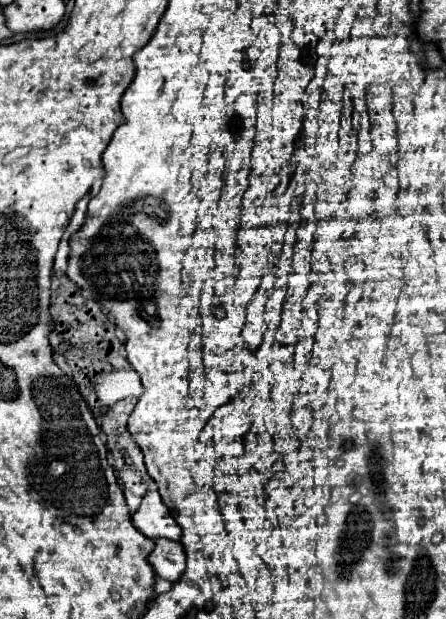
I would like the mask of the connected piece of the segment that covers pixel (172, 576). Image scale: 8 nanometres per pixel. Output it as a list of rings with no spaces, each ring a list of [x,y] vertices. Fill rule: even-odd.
[[[156,540],[154,550],[148,556],[148,562],[160,578],[174,582],[182,576],[182,572],[186,568],[186,554],[184,554],[184,548],[180,542]]]

